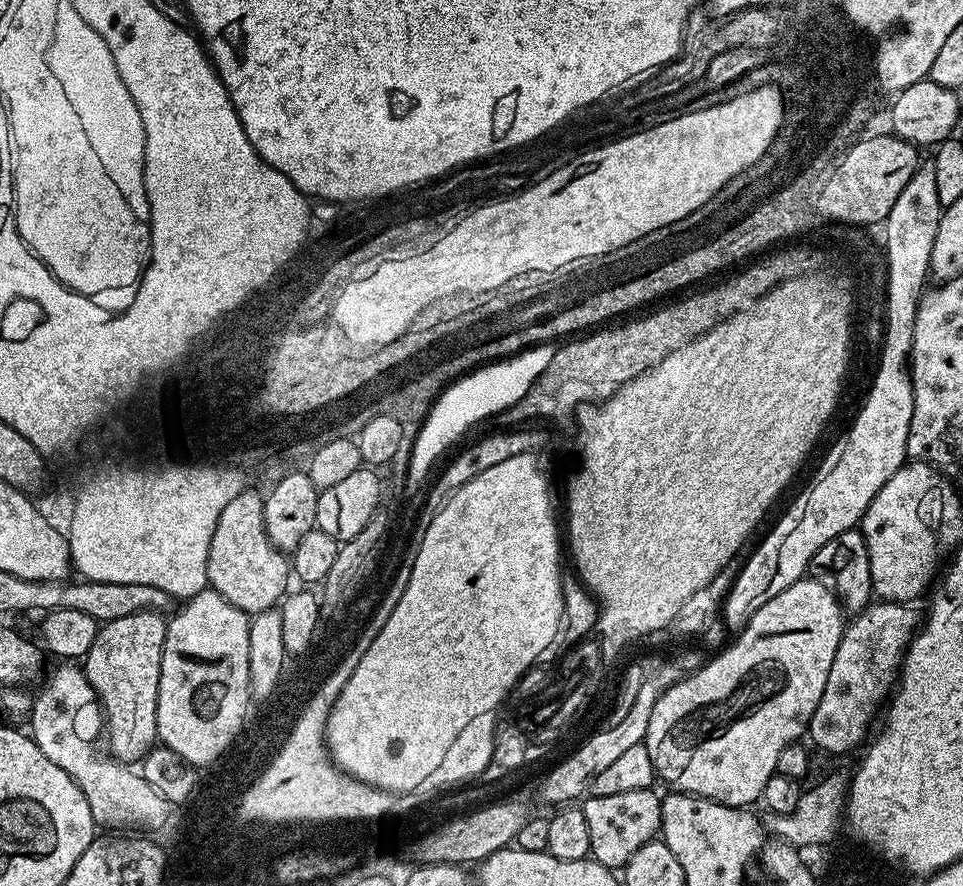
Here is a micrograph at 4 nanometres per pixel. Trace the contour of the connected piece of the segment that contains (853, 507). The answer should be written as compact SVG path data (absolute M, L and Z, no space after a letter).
M924 162L917 167L916 172L902 186L902 194L890 206L890 214L883 220L887 229L887 239L882 247L888 262L888 292L886 319L883 321L880 361L876 364L876 373L872 376L872 385L864 396L864 405L860 413L852 420L848 433L828 452L828 457L820 464L816 472L816 481L789 506L784 517L768 532L768 537L749 554L743 561L736 580L729 589L722 603L722 623L725 629L739 630L750 622L750 618L770 598L782 594L794 582L805 579L814 554L843 532L853 531L866 514L872 499L890 482L898 469L909 459L908 435L910 434L910 418L914 418L914 386L912 385L912 347L914 346L914 322L920 298L929 283L930 250L934 250L934 234L938 234L938 222L942 206L938 202L938 186L934 179L931 163Z

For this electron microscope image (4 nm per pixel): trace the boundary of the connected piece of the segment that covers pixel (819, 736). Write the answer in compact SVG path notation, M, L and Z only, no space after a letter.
M872 602L847 621L834 654L834 663L830 665L830 674L826 677L826 690L822 690L822 698L818 698L818 706L808 723L807 735L812 736L813 742L822 751L852 752L869 739L868 727L872 724L872 715L880 703L880 707L885 703L897 679L908 643L922 624L921 613L916 613L912 608L907 603Z

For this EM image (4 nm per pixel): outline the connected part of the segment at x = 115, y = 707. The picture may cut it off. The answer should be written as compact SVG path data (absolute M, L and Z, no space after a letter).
M145 610L130 614L130 618L114 618L97 631L94 646L83 657L82 667L90 686L96 691L96 699L106 717L106 740L112 747L111 755L121 762L140 762L157 743L156 695L159 688L159 670L162 666L163 640L167 623L159 611Z

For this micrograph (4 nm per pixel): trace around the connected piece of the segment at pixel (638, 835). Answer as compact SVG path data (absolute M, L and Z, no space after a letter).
M652 788L622 790L622 794L609 796L589 795L583 801L586 827L590 829L591 859L613 870L623 869L634 854L634 850L646 846L646 842L655 840L661 835L661 797L655 796L654 793Z

